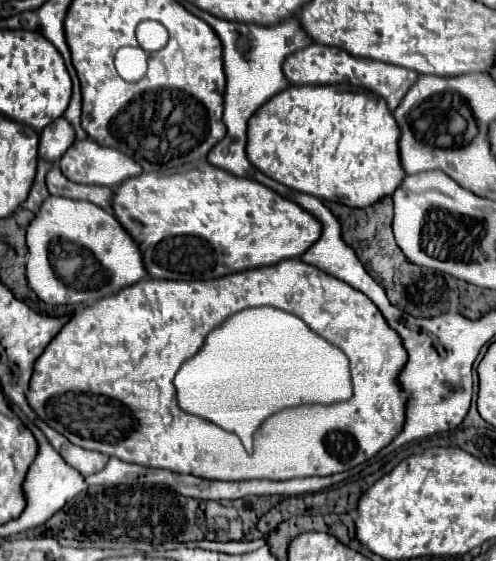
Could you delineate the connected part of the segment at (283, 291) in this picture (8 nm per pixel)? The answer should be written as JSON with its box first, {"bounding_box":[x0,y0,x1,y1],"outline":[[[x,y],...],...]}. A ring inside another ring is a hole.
{"bounding_box":[27,259,409,481],"outline":[[[301,259],[281,261],[271,267],[247,269],[219,279],[143,279],[137,285],[125,287],[111,297],[95,301],[77,317],[73,317],[37,359],[27,401],[49,427],[65,435],[73,445],[105,455],[115,455],[127,463],[181,473],[181,451],[233,451],[233,435],[231,439],[225,435],[221,437],[221,427],[215,423],[181,411],[175,399],[173,377],[181,363],[193,357],[195,351],[203,345],[205,335],[213,327],[241,309],[259,305],[271,305],[297,315],[317,335],[339,347],[351,363],[353,397],[329,407],[301,405],[271,415],[261,425],[261,431],[253,435],[253,453],[249,455],[253,479],[285,481],[313,475],[325,477],[353,469],[375,457],[401,433],[405,425],[407,393],[399,385],[399,375],[409,359],[407,351],[401,337],[387,325],[385,317],[369,297],[349,287],[345,281],[325,275],[325,271],[303,263]]]}

